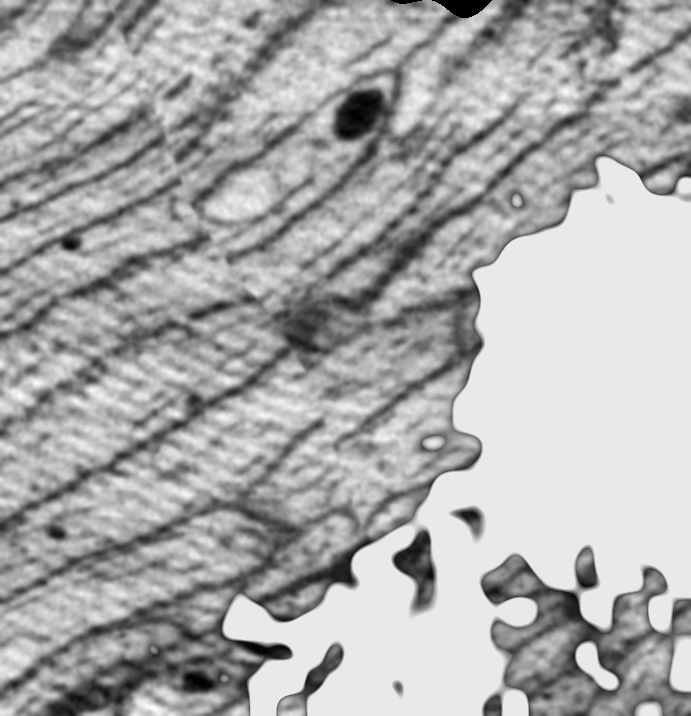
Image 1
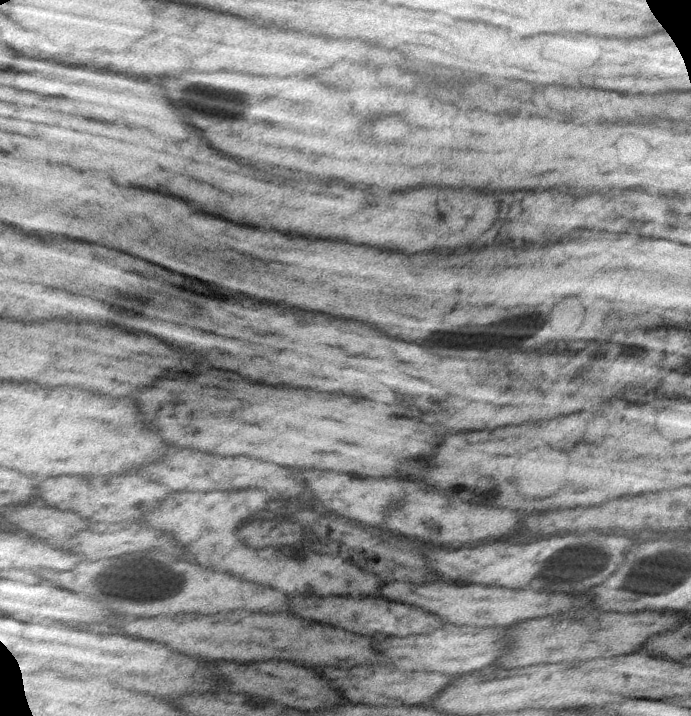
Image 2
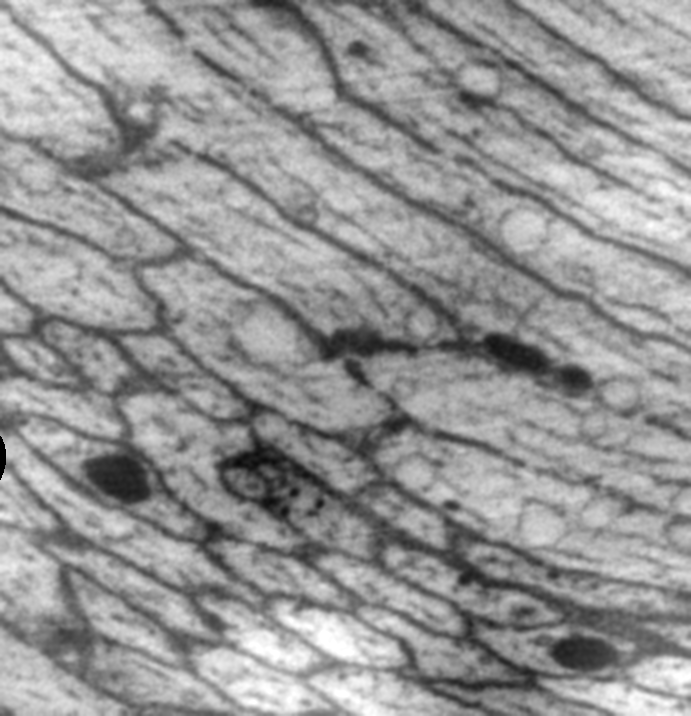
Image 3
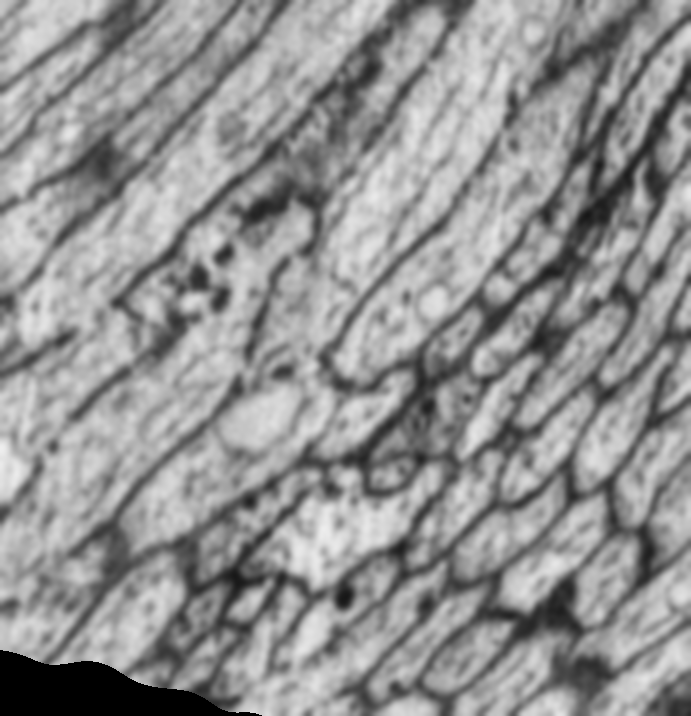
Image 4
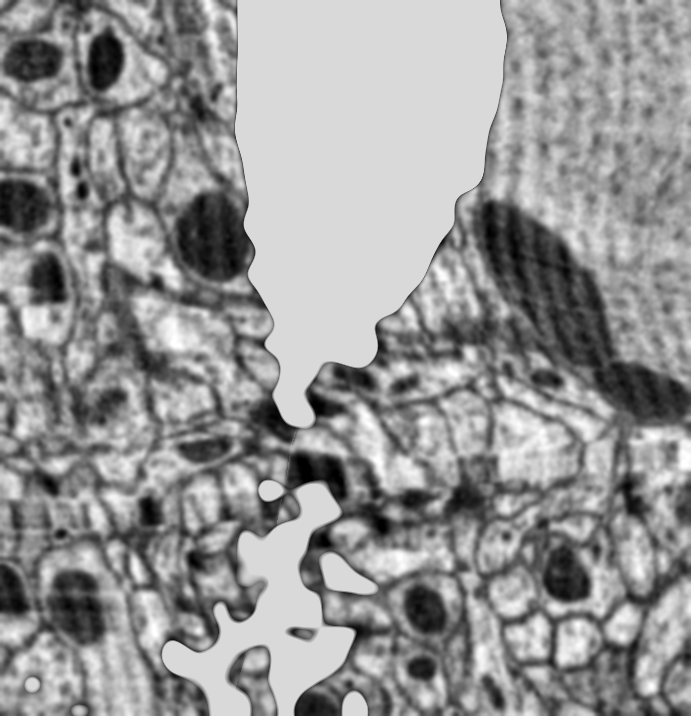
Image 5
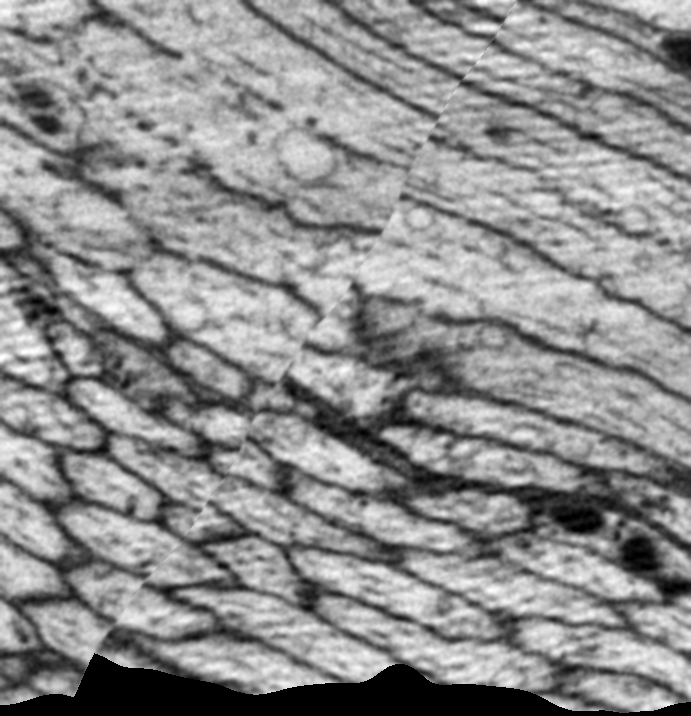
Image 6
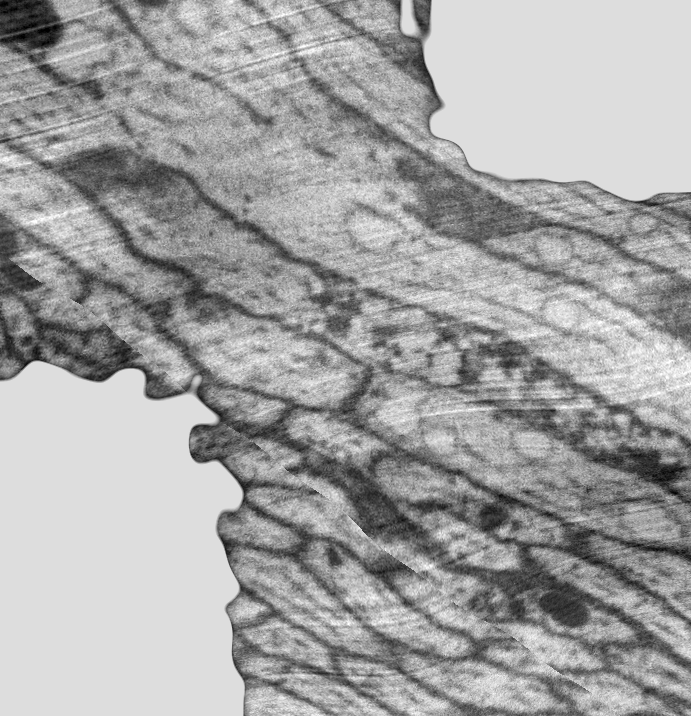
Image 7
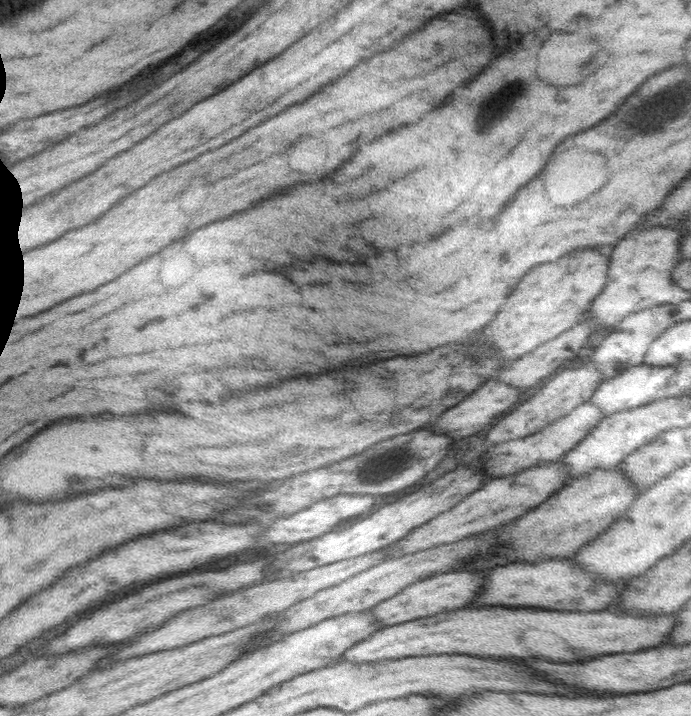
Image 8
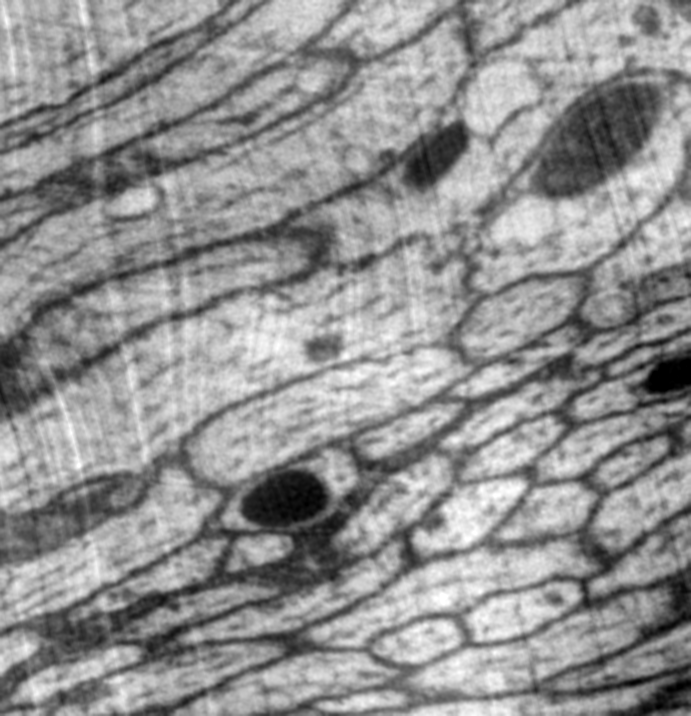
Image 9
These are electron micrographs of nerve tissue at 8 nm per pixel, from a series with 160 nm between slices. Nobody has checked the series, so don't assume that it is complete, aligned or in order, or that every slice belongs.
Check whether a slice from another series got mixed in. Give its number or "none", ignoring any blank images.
5

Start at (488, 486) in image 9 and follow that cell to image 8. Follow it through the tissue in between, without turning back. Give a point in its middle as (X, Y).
(495, 502)

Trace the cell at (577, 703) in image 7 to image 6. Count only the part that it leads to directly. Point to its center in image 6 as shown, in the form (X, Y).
(686, 633)

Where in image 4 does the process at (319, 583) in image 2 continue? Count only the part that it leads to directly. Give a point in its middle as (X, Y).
(336, 527)

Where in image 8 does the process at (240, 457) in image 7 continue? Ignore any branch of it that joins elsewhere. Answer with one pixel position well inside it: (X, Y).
(571, 388)

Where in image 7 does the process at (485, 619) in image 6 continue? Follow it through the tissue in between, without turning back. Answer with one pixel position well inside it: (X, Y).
(396, 692)

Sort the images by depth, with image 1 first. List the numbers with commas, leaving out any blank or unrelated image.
1, 2, 3, 4, 6, 7, 8, 9

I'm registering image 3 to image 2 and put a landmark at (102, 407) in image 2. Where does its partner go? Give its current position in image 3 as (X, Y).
(158, 295)

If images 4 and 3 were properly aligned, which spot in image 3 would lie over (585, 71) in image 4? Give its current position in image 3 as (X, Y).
(670, 557)

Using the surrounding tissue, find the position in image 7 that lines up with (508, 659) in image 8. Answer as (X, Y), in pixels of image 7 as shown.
(265, 689)

